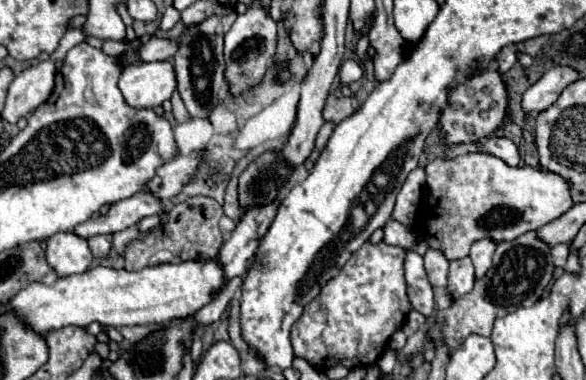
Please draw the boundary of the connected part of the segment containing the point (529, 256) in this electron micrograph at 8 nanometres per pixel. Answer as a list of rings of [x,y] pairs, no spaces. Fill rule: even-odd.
[[[535,231],[525,233],[513,241],[499,243],[493,257],[493,267],[481,279],[475,281],[471,293],[459,297],[451,307],[446,287],[434,287],[436,306],[445,311],[439,311],[433,327],[433,337],[429,335],[429,341],[443,339],[449,351],[455,351],[471,333],[487,337],[493,329],[495,317],[505,317],[519,305],[529,307],[539,301],[543,289],[553,279],[553,269],[555,267],[551,261],[551,247],[541,241]]]

